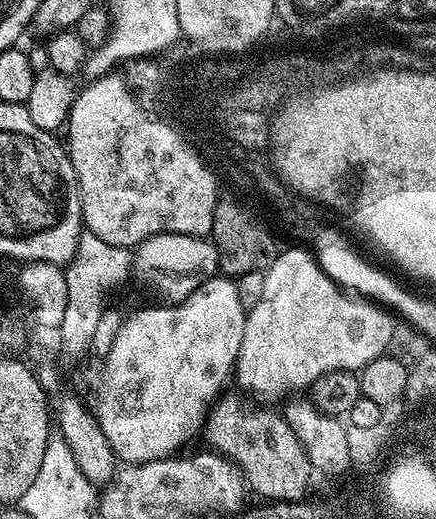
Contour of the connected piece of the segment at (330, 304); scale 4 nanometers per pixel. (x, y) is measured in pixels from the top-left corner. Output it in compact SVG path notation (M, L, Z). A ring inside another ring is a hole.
M281 249L274 264L263 271L262 296L244 315L242 348L236 361L234 382L248 394L287 399L291 390L311 387L318 376L335 370L359 372L370 364L388 339L388 312L377 303L353 296L329 281L322 267L314 264L313 251Z

